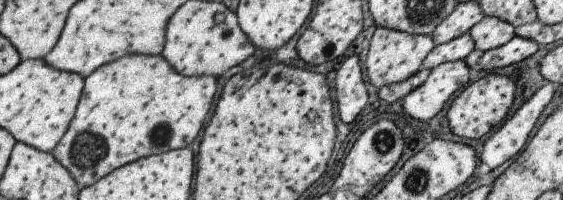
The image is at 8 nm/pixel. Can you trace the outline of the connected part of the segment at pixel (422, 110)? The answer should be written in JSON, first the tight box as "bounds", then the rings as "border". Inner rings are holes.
{"bounds":[403,60,470,121],"border":[[[461,60],[444,62],[432,68],[427,80],[403,97],[404,113],[418,121],[430,121],[438,115],[458,88],[470,83],[470,68]]]}

